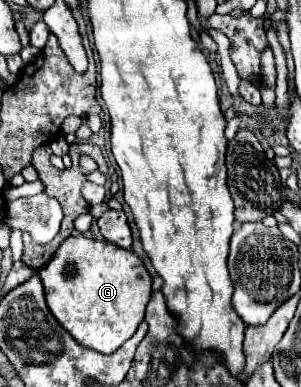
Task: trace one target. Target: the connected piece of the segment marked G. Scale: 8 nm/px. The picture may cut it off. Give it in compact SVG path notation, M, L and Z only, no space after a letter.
M68 237L48 265L38 269L44 285L46 305L56 321L84 347L114 353L128 341L144 321L150 289L150 275L144 263L132 253L108 241L90 237Z

